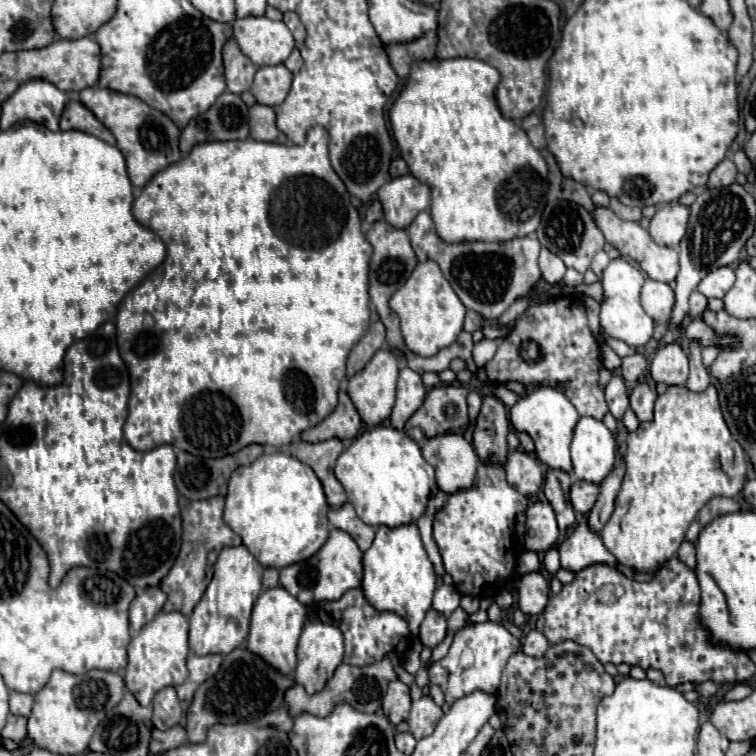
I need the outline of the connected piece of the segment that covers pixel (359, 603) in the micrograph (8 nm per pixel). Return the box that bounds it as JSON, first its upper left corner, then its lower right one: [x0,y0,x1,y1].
[316,588,408,666]

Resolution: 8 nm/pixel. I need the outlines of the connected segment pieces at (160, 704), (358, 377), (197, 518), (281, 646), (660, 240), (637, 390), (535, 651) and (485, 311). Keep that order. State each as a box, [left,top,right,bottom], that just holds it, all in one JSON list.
[[154,686,182,730],[346,348,398,426],[160,496,242,616],[246,586,306,676],[650,202,688,246],[630,382,658,422],[522,630,550,658],[406,212,540,320]]

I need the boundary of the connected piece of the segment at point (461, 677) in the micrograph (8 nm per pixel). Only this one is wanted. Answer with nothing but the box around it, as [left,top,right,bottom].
[428,620,520,704]

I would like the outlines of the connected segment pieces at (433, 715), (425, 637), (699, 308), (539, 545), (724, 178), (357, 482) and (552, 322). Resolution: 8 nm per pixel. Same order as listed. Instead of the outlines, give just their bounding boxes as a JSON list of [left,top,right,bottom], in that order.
[[408,696,442,740],[418,610,448,648],[690,292,708,318],[526,502,558,552],[710,158,738,188],[334,426,430,528],[484,296,608,420]]

